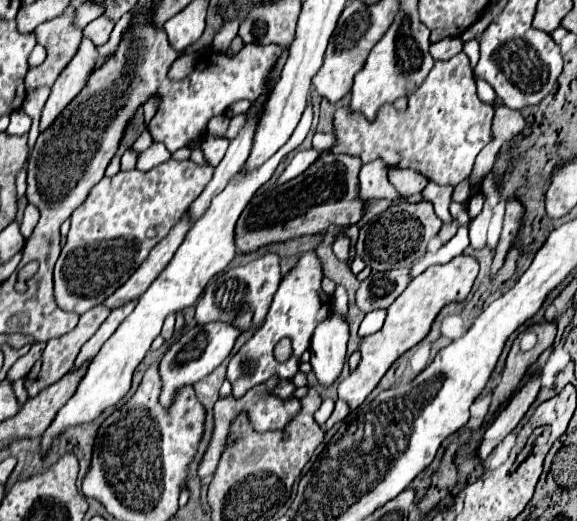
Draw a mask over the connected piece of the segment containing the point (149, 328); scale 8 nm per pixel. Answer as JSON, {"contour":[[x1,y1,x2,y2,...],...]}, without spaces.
{"contour":[[308,106,304,110,302,120,300,120,298,128,294,130,292,138,286,142,286,146,282,146,262,166,258,166,258,168,254,168,250,172,238,172,236,178,232,178,232,182,228,182,228,186,212,200,210,208,204,212,204,216,200,220,194,222,194,226,190,228,186,240,182,242,182,246,174,254,172,262,162,270,160,278,156,278,156,282,152,282,148,286,148,290,140,296,138,306,134,308,134,312,118,326,118,330,100,348,100,352,92,360,86,376,82,378,76,394,56,414,54,422,44,432,44,436,42,436,42,450,46,450,50,446,50,442,54,442,54,438,58,438,66,430,66,426,76,426,76,424,92,422,108,406,120,402,126,396,126,392,130,390,132,374,134,374,136,366,140,364,140,360,144,358,144,354,150,350,152,340,160,334,164,318,168,314,176,314,178,310,184,310,186,306,196,304,196,298,200,298,200,294,206,288,206,284,210,282,210,278,214,274,218,274,220,270,224,270,230,264,230,260,234,258,234,250,236,250,236,244,234,244,234,226,236,226,236,220,240,218,242,210,248,206,248,202,252,200,252,196,258,192,258,188,264,186,272,178,272,174,276,172,280,160,288,152,292,152,294,148,298,148,304,142,306,134,308,134]]}

